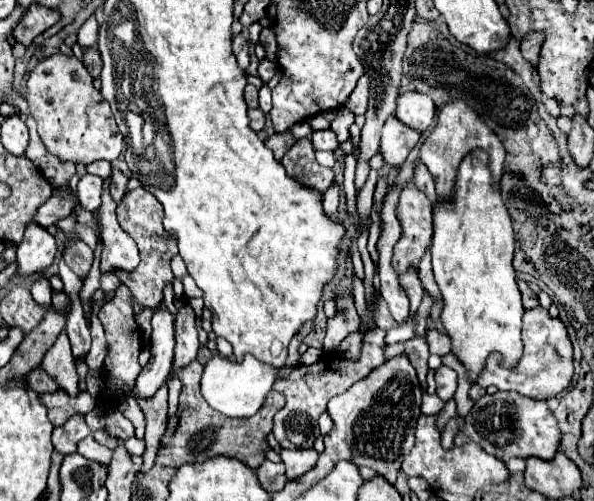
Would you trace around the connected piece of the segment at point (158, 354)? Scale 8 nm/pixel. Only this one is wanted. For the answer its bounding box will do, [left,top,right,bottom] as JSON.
[136,303,174,397]

